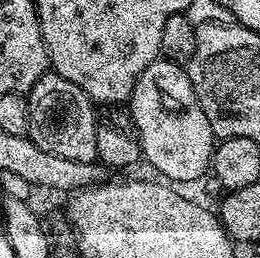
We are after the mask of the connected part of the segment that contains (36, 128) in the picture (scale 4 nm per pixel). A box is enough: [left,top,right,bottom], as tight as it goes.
[26,73,99,163]

